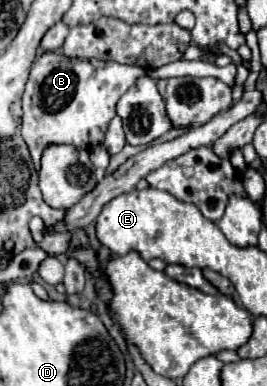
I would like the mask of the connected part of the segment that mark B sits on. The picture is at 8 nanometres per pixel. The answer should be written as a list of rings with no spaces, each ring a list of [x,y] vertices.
[[[44,52],[36,58],[22,96],[22,138],[28,144],[34,168],[40,170],[42,152],[52,144],[72,144],[76,148],[104,144],[106,128],[116,116],[114,106],[118,98],[144,74],[146,70],[138,66],[78,58],[70,60],[56,52]]]

